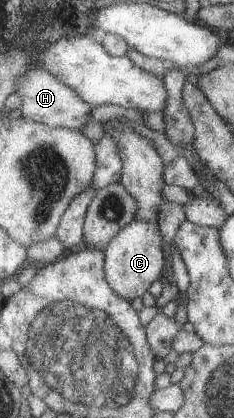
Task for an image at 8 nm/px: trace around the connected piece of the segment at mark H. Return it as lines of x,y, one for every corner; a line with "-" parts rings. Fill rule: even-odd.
41,67
28,70
21,78
17,91
23,99
22,117
52,127
82,129
92,118
92,104
85,102
80,94
68,84
62,83
50,71

